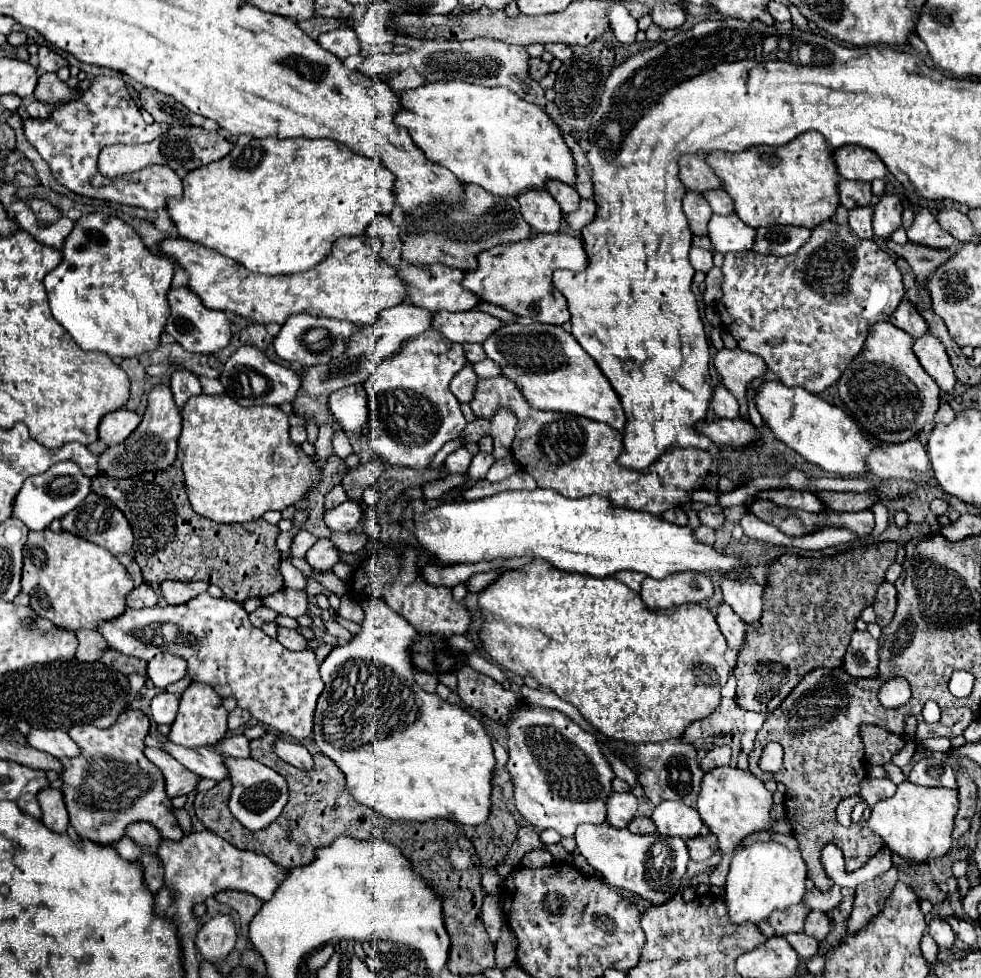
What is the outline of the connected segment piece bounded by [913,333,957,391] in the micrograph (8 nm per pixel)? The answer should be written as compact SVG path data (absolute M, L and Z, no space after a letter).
M925 333L923 337L915 339L915 345L913 345L913 353L917 355L921 367L935 379L935 383L941 387L941 391L951 391L957 383L955 379L955 373L953 373L953 367L949 363L949 357L945 353L945 347L943 343L931 335L931 333Z

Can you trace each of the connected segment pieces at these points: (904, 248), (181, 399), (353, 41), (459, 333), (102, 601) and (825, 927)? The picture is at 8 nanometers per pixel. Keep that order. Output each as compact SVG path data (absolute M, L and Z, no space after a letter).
M889 241L887 247L891 251L895 251L897 255L901 255L911 265L911 269L913 269L913 273L921 285L925 283L925 277L929 273L933 273L933 269L937 265L945 263L953 255L951 249L935 249L935 247L927 247L927 245L913 243L913 241L907 241L905 245Z
M185 369L173 371L169 385L171 385L171 391L173 391L175 403L177 403L179 407L183 407L191 395L199 395L199 393L201 393L199 375L195 375L195 373L191 373L191 371L185 371Z
M351 27L345 29L335 29L319 35L319 45L333 53L339 59L347 59L349 55L361 53L361 41L357 39L357 33Z
M483 311L473 313L433 313L431 329L455 343L483 343L489 333L497 331L503 323Z
M29 531L23 547L21 591L31 597L31 609L61 629L93 629L97 621L119 617L125 597L133 589L127 569L99 545L67 531Z
M811 911L805 917L805 929L803 929L809 937L815 937L817 941L823 941L825 935L831 931L831 921L825 913L821 911Z

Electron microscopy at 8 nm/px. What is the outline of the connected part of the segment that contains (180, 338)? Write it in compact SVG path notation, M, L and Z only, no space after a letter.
M187 287L171 289L167 295L171 315L165 325L165 333L169 333L179 345L183 345L191 353L217 353L225 345L229 345L231 339L231 321L223 311L209 309L201 303L201 299Z

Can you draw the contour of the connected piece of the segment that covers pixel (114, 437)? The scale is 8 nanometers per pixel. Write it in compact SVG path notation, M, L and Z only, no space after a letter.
M129 409L111 411L99 423L99 439L109 447L123 443L139 423L141 423L141 417L135 411L129 411Z

